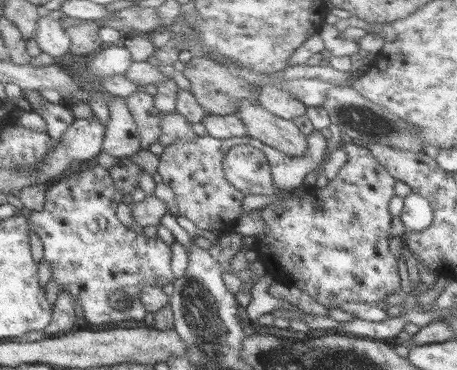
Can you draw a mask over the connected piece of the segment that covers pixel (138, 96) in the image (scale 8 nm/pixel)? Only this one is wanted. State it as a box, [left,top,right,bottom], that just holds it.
[125,89,162,149]

